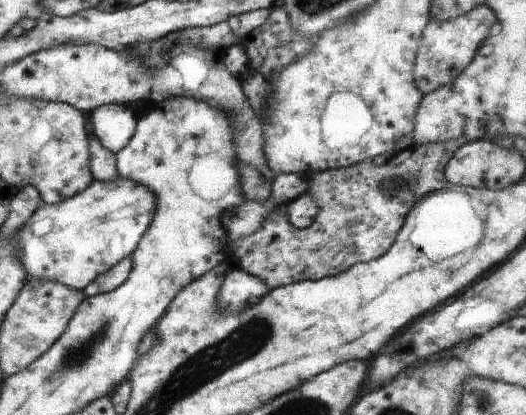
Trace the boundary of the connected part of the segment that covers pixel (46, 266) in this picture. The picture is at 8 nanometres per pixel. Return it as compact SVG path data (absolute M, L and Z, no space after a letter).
M124 177L113 178L110 182L94 181L82 193L67 198L58 204L44 204L31 222L23 228L19 240L21 261L27 266L31 278L47 278L64 283L64 286L83 290L100 274L131 256L139 246L143 234L154 220L156 200L145 186L136 185Z

